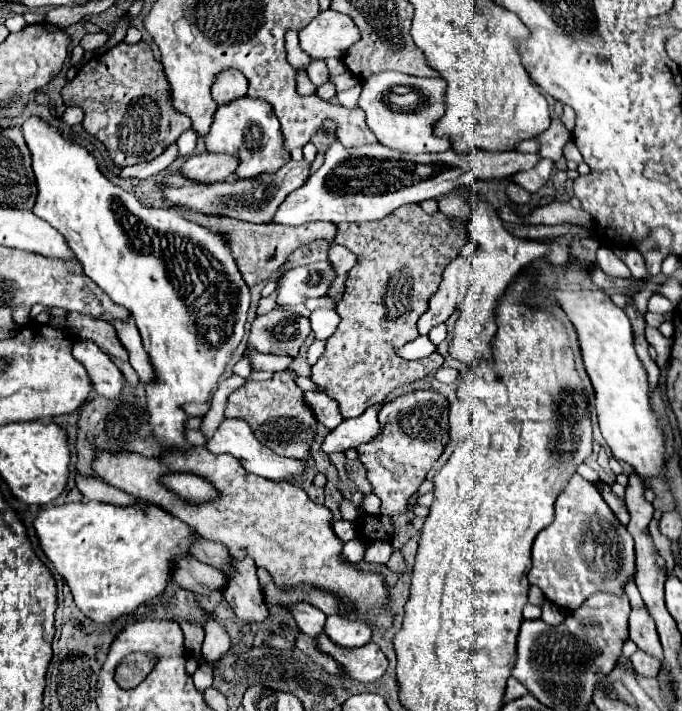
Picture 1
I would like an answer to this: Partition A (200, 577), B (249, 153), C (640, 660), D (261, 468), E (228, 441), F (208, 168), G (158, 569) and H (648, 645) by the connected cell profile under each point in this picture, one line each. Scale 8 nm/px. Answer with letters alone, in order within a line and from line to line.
A
B
C
D E
F
G
H

